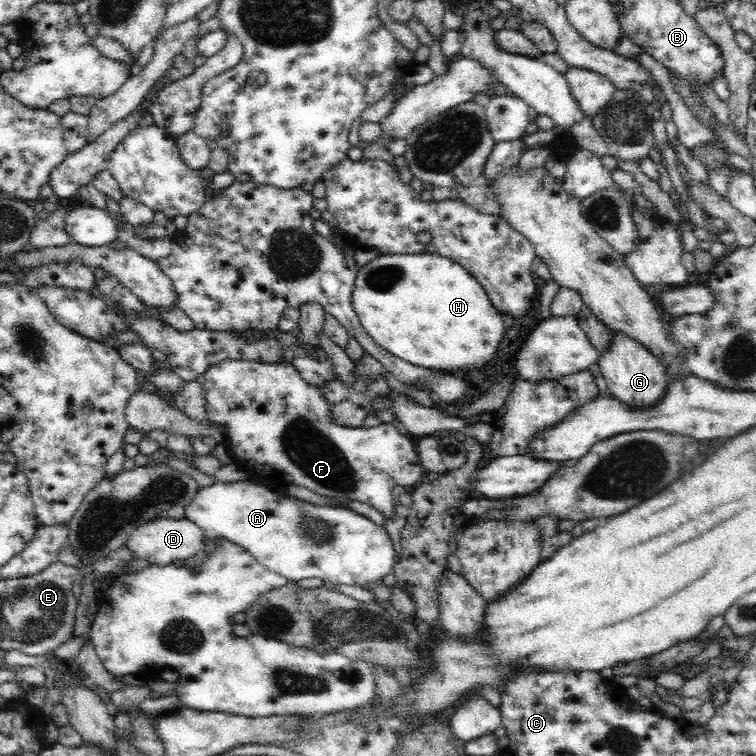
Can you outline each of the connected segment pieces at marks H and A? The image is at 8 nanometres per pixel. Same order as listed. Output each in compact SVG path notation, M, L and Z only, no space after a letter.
M380 254L359 267L351 298L366 335L393 356L425 369L482 368L493 358L506 332L501 313L483 287L460 263L439 254Z
M249 480L238 482L216 482L200 487L194 500L185 506L185 517L196 523L204 532L222 537L249 552L260 565L280 574L289 581L302 578L320 578L333 584L362 586L392 573L396 551L394 542L382 524L345 506L319 505L296 497L275 492L268 487Z

